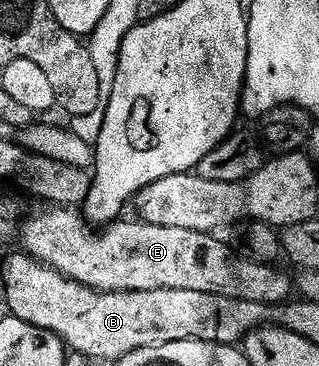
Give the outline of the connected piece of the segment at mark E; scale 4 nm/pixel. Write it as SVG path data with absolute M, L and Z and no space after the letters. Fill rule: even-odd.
M45 207L42 213L24 218L19 229L20 248L37 261L51 267L56 273L70 277L75 283L98 289L100 293L126 293L127 291L203 291L223 295L231 299L243 299L247 303L284 305L294 296L295 281L292 276L280 273L280 268L248 261L233 252L211 233L183 231L183 227L155 227L146 221L118 219L100 231L91 231L84 216L73 207Z

